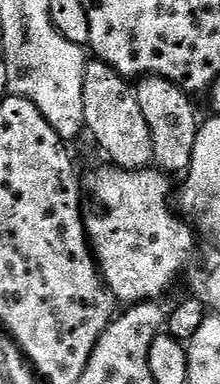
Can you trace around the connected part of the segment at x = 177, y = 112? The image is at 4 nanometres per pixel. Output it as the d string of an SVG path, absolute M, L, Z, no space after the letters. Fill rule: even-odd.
M154 74L142 77L135 89L143 120L147 120L147 128L151 128L153 166L170 176L188 171L199 129L199 117L197 118L197 110L193 107L194 99L171 80Z

